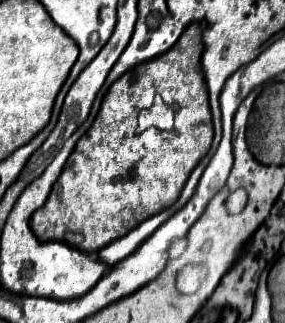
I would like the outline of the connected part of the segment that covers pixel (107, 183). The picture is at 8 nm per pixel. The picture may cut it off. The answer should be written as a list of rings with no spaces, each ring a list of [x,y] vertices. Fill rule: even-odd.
[[[190,23],[186,31],[180,35],[178,43],[170,47],[170,51],[158,55],[152,61],[146,61],[138,67],[126,71],[118,81],[108,89],[102,107],[98,111],[96,121],[88,129],[82,139],[78,139],[72,155],[66,161],[66,167],[54,189],[50,193],[50,201],[44,203],[32,217],[32,231],[40,241],[64,241],[80,251],[100,251],[114,239],[126,235],[144,219],[160,213],[162,209],[176,203],[188,175],[198,165],[198,161],[208,153],[212,143],[212,113],[208,105],[208,89],[202,73],[202,35],[198,31],[198,23]],[[162,95],[162,97],[180,97],[176,109],[176,127],[172,133],[160,133],[162,143],[138,143],[136,133],[136,117],[142,111],[144,97]]]

